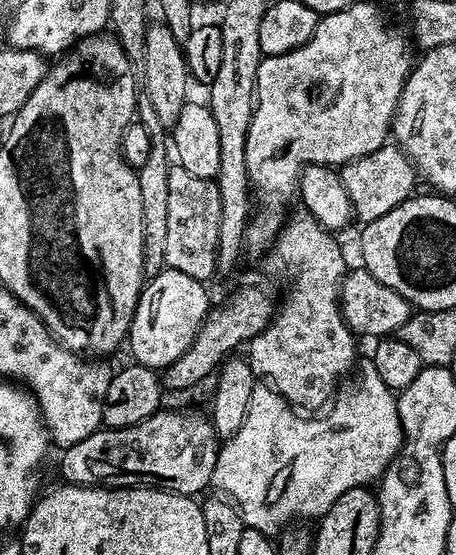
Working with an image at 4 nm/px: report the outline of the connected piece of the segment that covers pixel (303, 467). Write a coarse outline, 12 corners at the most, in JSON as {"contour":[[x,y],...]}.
{"contour":[[371,360],[320,416],[268,384],[212,480],[273,536],[376,483],[405,441]]}

